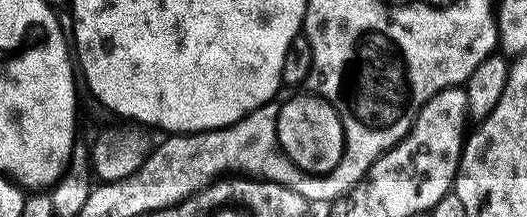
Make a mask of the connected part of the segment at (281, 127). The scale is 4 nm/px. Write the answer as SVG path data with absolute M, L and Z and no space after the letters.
M296 95L280 105L276 115L276 138L281 149L299 169L324 176L341 161L344 154L344 128L331 102L323 97Z

